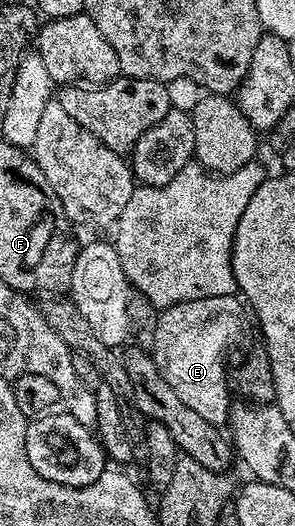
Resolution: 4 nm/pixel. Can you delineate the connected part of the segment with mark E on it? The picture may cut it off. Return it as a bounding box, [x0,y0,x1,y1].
[150,294,246,428]

